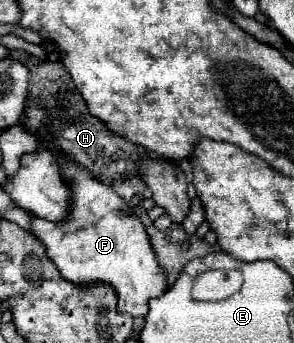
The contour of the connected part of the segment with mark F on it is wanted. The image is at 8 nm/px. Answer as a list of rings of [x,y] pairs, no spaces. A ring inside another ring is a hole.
[[[63,158],[59,164],[71,184],[71,194],[75,196],[71,214],[63,224],[33,218],[33,234],[47,246],[49,260],[59,268],[67,282],[111,284],[117,292],[117,310],[135,318],[145,318],[149,300],[161,296],[167,290],[167,276],[155,260],[145,226],[141,224],[139,216],[131,214],[129,206],[121,196],[115,194],[111,186],[95,180],[85,168],[69,158]]]

